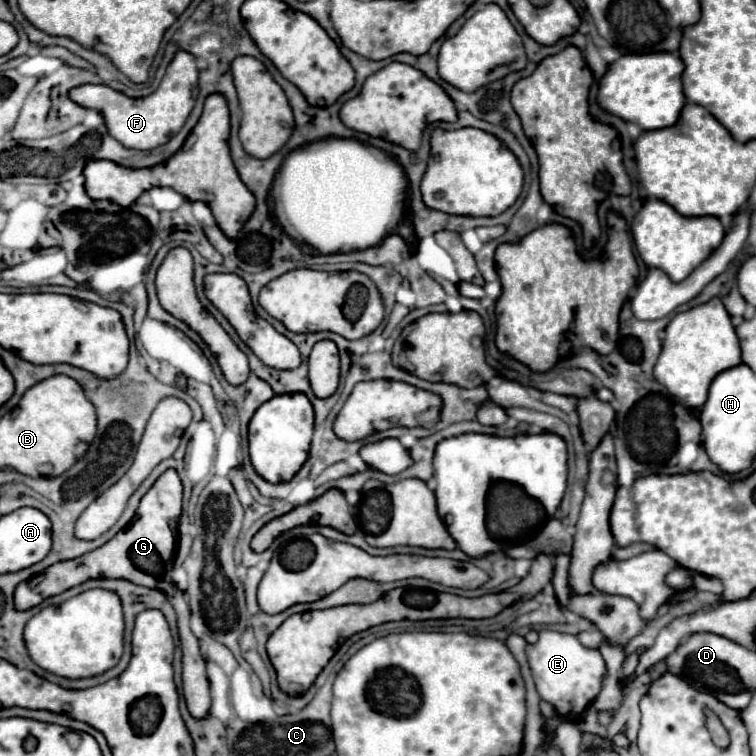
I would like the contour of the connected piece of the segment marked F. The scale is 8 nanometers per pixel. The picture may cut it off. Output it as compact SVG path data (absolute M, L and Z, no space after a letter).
M177 51L177 55L173 57L173 61L167 67L165 77L161 79L161 85L157 87L157 91L143 99L131 99L105 85L79 85L79 87L71 89L69 97L77 105L99 111L105 119L107 131L123 147L149 151L159 145L165 145L183 127L185 119L189 117L189 113L195 105L197 93L199 93L199 87L197 87L195 57L187 51Z

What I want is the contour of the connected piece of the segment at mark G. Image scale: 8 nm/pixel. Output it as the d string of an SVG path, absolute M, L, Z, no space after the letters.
M167 469L167 473L163 473L149 491L142 497L136 515L134 519L123 529L119 531L111 541L107 541L103 547L91 551L91 553L85 553L83 557L77 557L77 559L71 559L71 561L61 561L61 563L55 563L51 567L45 569L43 573L43 579L35 585L35 587L29 587L27 583L21 583L17 589L15 589L15 609L19 611L27 611L35 605L39 605L41 601L45 601L47 597L53 597L53 595L59 595L79 583L85 583L89 579L125 579L125 581L131 581L135 585L143 585L143 587L151 587L151 589L163 589L167 585L167 563L171 563L173 555L175 555L175 549L177 544L176 525L182 512L182 498L183 498L183 485L179 475L175 473L175 469Z

